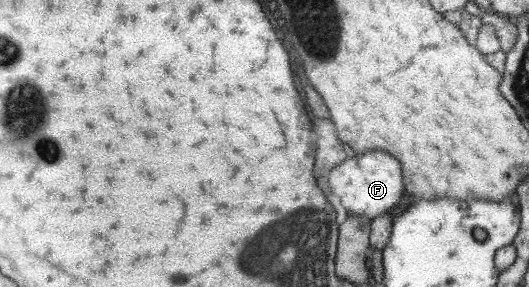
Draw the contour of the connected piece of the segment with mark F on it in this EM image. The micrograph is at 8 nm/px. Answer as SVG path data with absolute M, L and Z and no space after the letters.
M368 151L363 156L356 155L347 158L345 162L334 165L330 174L326 176L327 188L340 197L347 212L354 217L366 217L370 220L384 215L399 204L400 192L404 190L402 182L402 166L400 160L390 155L388 151Z

